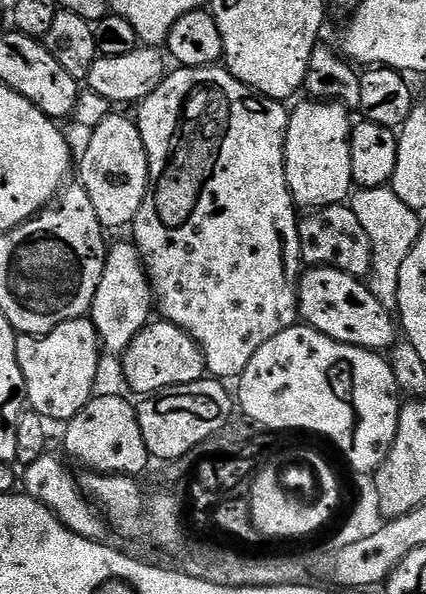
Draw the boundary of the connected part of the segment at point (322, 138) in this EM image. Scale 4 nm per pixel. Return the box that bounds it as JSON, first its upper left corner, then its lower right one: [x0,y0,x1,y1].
[286,101,354,209]

